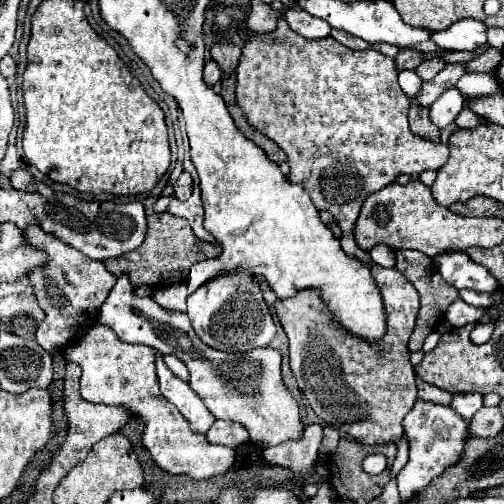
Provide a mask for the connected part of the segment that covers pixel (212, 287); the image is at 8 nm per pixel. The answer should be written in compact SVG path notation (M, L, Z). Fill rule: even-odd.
M235 272L213 278L187 298L187 316L195 334L211 348L247 352L269 346L275 338L275 322L253 276Z

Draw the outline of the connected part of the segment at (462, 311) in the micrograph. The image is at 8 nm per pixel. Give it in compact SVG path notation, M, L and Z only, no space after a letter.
M457 300L449 306L444 317L453 328L457 328L469 322L477 322L483 314L487 314L487 308L473 308L473 306L467 306L463 300Z

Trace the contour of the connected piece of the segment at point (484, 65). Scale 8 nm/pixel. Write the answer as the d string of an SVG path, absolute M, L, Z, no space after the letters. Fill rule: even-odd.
M489 48L479 57L474 58L466 63L467 72L487 73L489 70L497 68L502 60L502 51L496 48Z

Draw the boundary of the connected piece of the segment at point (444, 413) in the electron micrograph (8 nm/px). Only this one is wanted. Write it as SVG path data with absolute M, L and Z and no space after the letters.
M419 400L419 402L415 402L413 410L405 416L403 428L405 428L405 436L409 440L409 462L397 474L397 488L399 488L401 500L409 500L419 490L423 490L437 474L441 474L447 466L457 462L457 458L463 452L467 424L449 406L437 406L437 404Z

